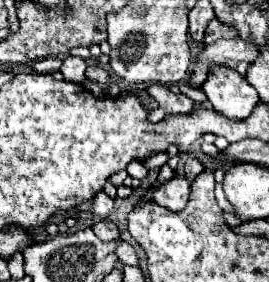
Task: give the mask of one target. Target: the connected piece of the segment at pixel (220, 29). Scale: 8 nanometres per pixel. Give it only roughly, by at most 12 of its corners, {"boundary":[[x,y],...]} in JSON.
{"boundary":[[210,20],[204,44],[212,44],[220,38],[236,38],[236,30]]}

